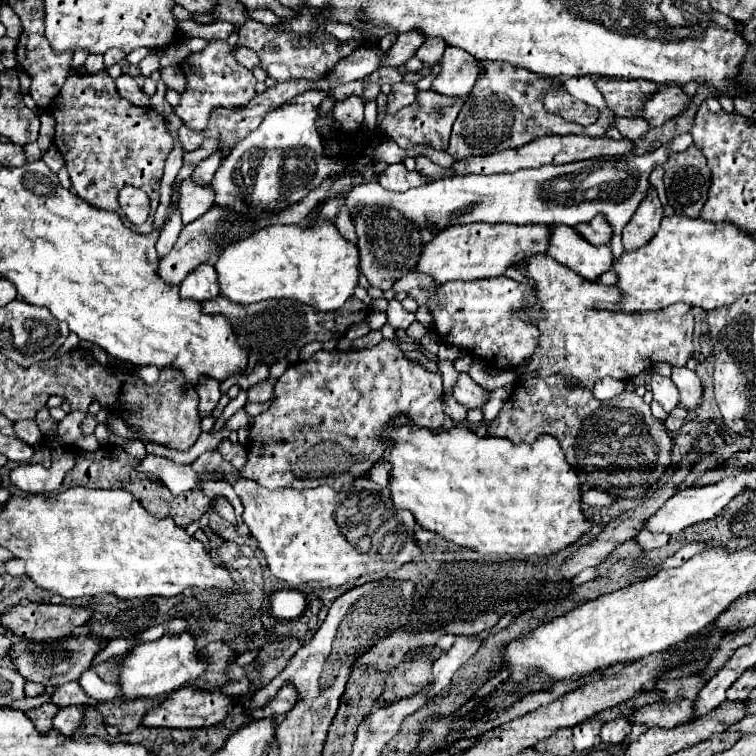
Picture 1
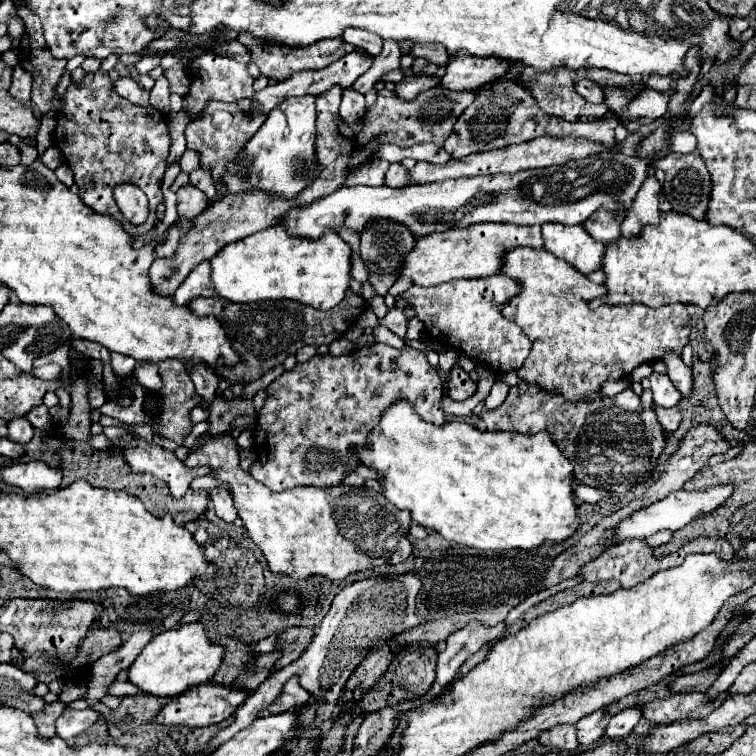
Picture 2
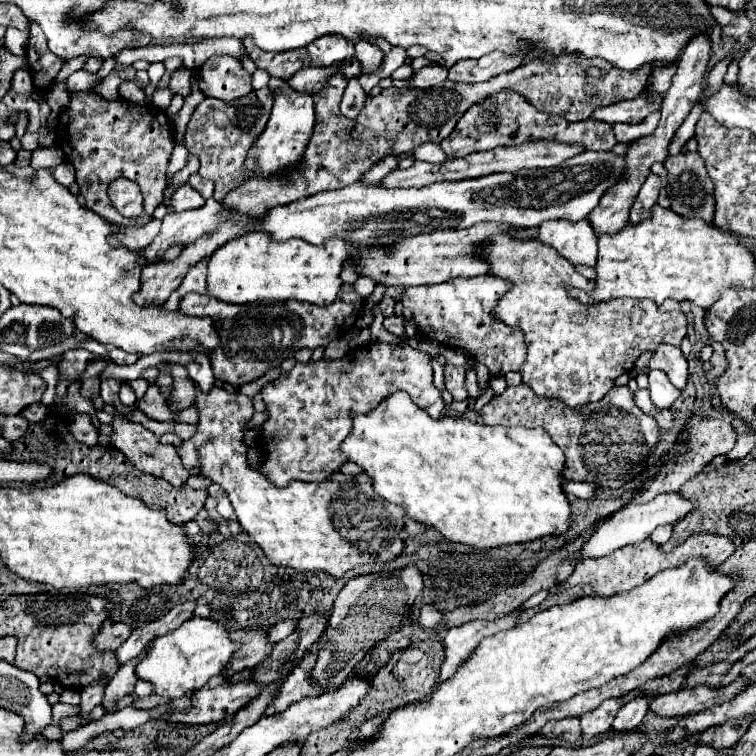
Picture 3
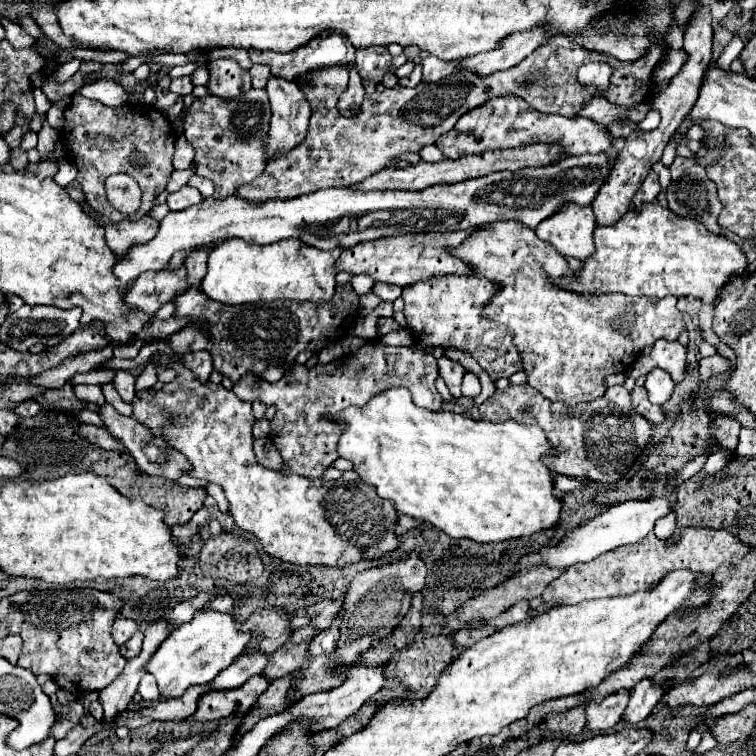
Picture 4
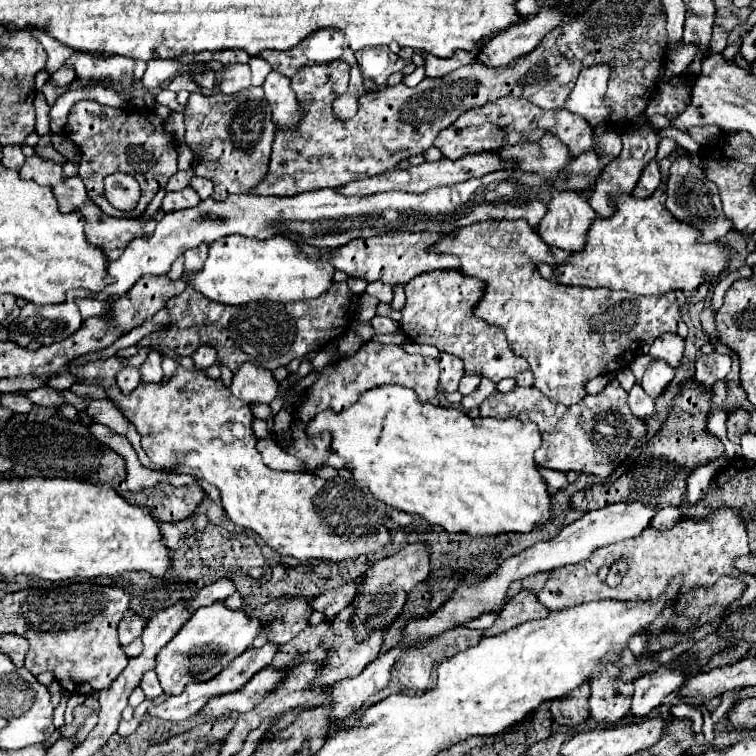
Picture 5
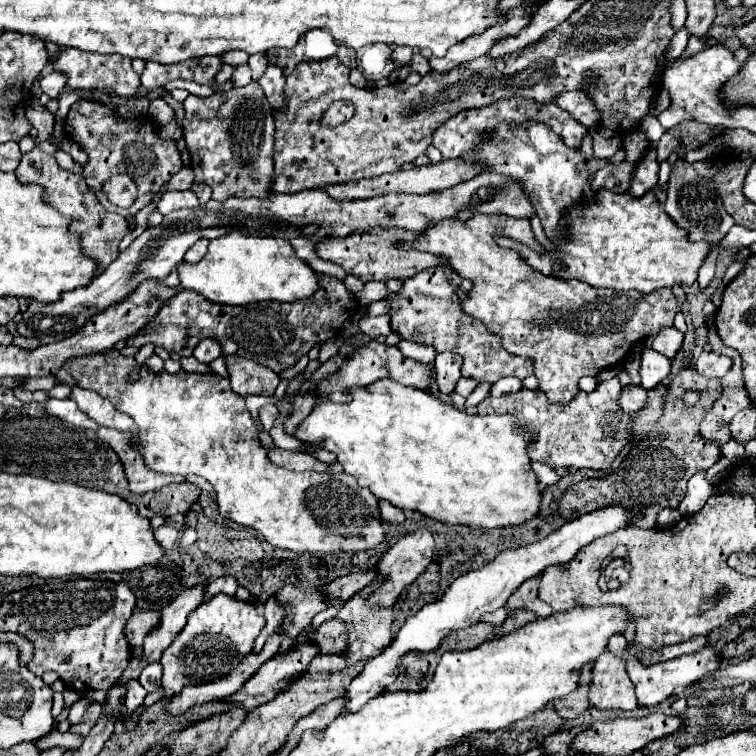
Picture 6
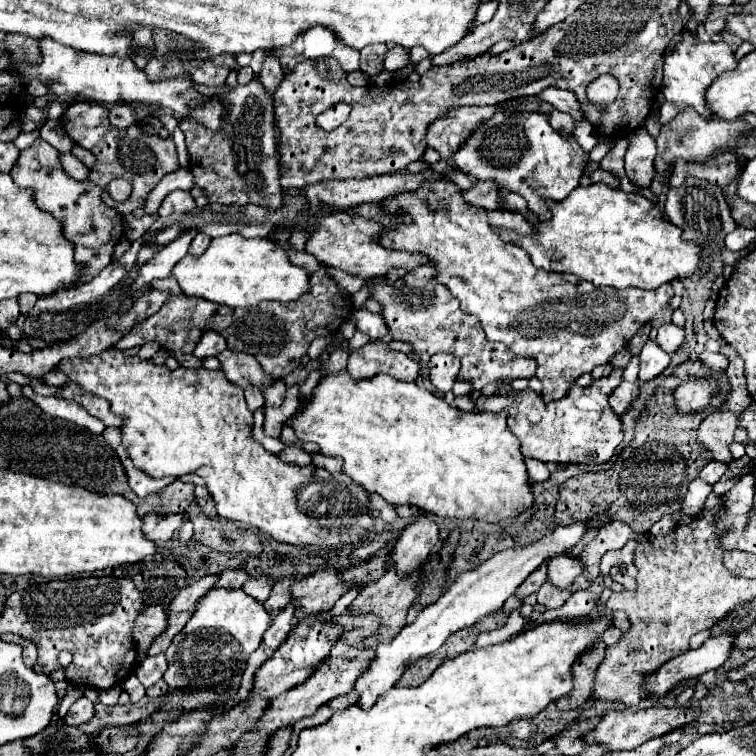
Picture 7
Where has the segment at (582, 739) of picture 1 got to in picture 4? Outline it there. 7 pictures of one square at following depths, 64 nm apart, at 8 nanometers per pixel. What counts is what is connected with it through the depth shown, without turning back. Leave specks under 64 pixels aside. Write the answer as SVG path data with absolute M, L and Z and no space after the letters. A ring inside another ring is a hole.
M616 692L612 696L606 696L600 704L588 704L584 728L592 732L602 732L616 726L628 704L628 696L630 692Z

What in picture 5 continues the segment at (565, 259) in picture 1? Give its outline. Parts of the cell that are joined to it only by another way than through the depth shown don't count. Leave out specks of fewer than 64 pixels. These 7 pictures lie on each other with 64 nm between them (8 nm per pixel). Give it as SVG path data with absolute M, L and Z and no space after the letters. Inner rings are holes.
M552 192L548 212L538 224L540 238L566 252L580 252L586 246L586 234L596 218L588 200L578 192Z

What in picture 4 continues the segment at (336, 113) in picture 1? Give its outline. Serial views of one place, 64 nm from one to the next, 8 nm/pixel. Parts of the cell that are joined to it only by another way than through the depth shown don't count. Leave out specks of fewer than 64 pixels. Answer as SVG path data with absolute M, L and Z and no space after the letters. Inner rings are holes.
M350 68L350 84L348 84L346 92L338 100L340 114L344 114L344 116L356 116L360 112L362 100L364 100L362 78L360 78L360 74L358 74L356 68Z

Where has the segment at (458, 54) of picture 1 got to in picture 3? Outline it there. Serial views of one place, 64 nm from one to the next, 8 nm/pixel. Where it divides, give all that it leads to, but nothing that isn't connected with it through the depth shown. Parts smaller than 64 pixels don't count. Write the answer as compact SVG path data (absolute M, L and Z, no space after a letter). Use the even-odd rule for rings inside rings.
M492 52L478 60L458 60L448 70L448 80L478 84L490 80L492 76L510 72L522 64L526 64L526 56L504 56L502 52Z

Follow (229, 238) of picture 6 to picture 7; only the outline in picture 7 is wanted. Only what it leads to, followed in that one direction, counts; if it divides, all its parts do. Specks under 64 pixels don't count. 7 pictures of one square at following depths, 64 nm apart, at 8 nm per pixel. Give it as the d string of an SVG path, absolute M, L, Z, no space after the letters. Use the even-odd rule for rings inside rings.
M228 234L212 238L202 256L184 256L172 270L186 296L198 296L224 306L256 306L262 300L292 302L310 292L310 274L294 266L282 244L268 238Z

